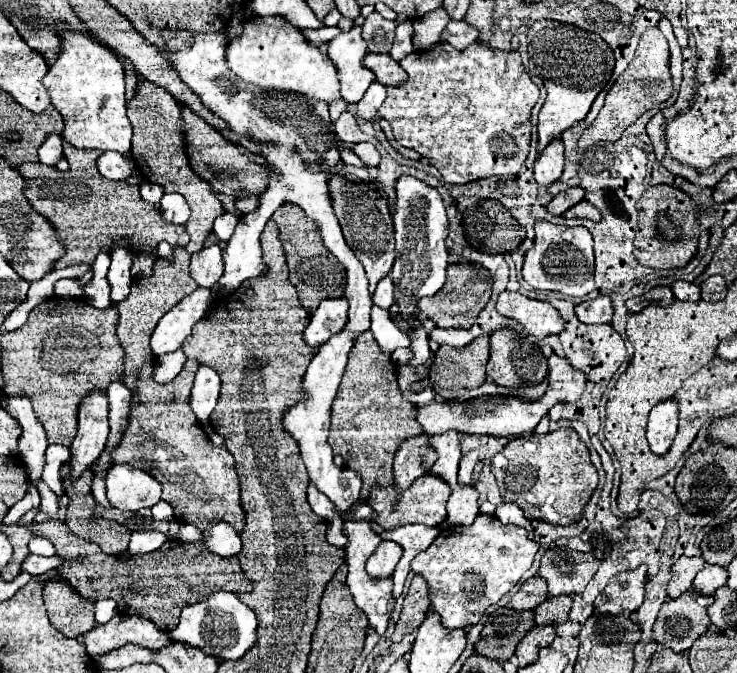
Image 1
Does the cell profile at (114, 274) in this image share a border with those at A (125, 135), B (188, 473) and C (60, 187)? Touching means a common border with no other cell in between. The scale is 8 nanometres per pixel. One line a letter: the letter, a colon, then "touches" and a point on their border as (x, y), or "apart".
A: apart
B: touches (127, 294)
C: touches (123, 247)

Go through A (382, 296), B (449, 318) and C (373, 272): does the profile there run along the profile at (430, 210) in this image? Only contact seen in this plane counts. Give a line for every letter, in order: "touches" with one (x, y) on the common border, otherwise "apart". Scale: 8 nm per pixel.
A: touches (393, 289)
B: touches (433, 294)
C: touches (394, 243)

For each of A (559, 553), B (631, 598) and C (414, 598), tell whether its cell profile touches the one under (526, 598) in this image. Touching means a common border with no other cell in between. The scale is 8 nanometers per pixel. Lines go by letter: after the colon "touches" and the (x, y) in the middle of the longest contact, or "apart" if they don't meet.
A: touches (546, 583)
B: apart
C: apart

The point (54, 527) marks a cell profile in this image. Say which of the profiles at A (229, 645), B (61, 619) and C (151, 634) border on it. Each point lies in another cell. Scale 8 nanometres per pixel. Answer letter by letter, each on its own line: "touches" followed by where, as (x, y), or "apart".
A: touches (200, 601)
B: touches (79, 592)
C: touches (145, 619)

